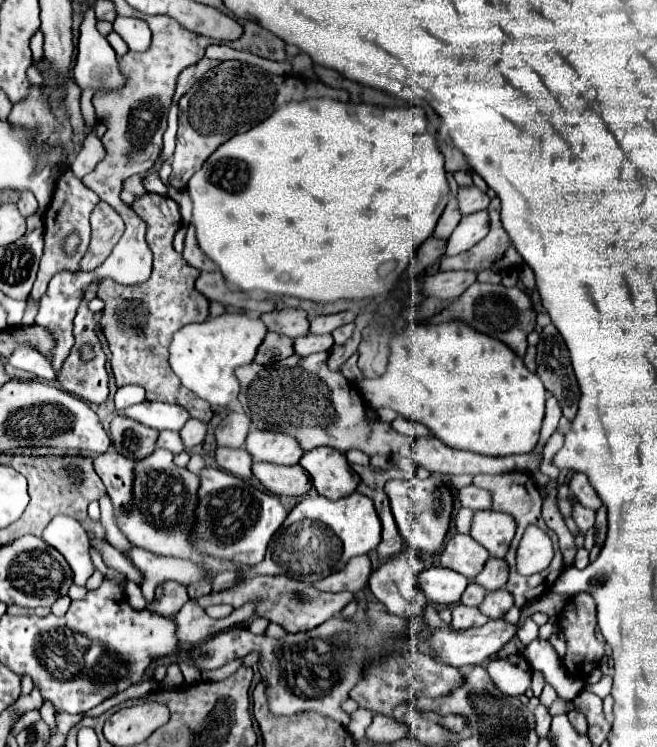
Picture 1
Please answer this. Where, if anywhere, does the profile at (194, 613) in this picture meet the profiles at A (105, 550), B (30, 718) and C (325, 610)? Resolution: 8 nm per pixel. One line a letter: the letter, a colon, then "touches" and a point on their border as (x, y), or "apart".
A: apart
B: apart
C: touches (246, 604)

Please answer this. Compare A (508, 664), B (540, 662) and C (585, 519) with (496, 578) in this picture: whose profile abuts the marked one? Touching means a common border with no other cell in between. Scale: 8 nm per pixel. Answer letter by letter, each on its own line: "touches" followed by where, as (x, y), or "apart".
A: apart
B: apart
C: apart

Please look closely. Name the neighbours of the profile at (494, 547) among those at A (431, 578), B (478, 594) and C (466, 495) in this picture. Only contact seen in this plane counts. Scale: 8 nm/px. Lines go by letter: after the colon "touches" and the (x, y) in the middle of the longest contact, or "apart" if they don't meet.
A: apart
B: apart
C: touches (483, 509)

